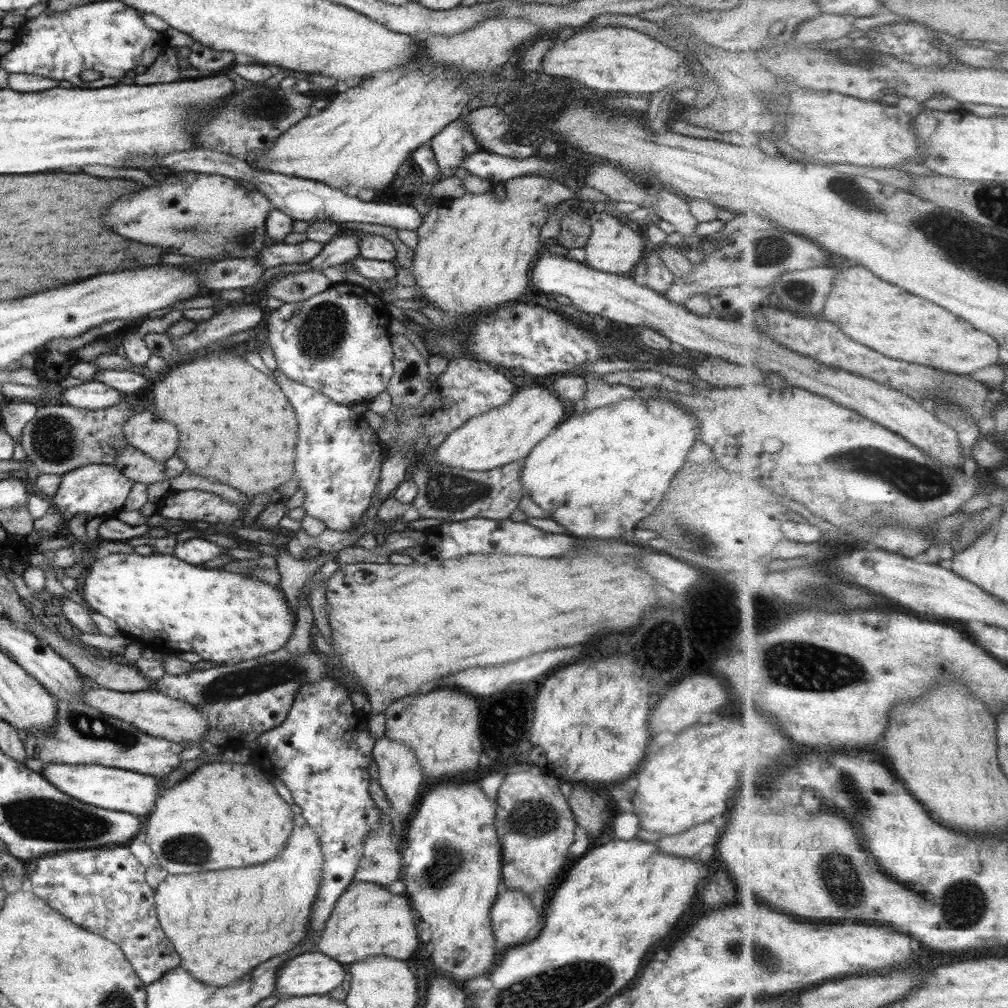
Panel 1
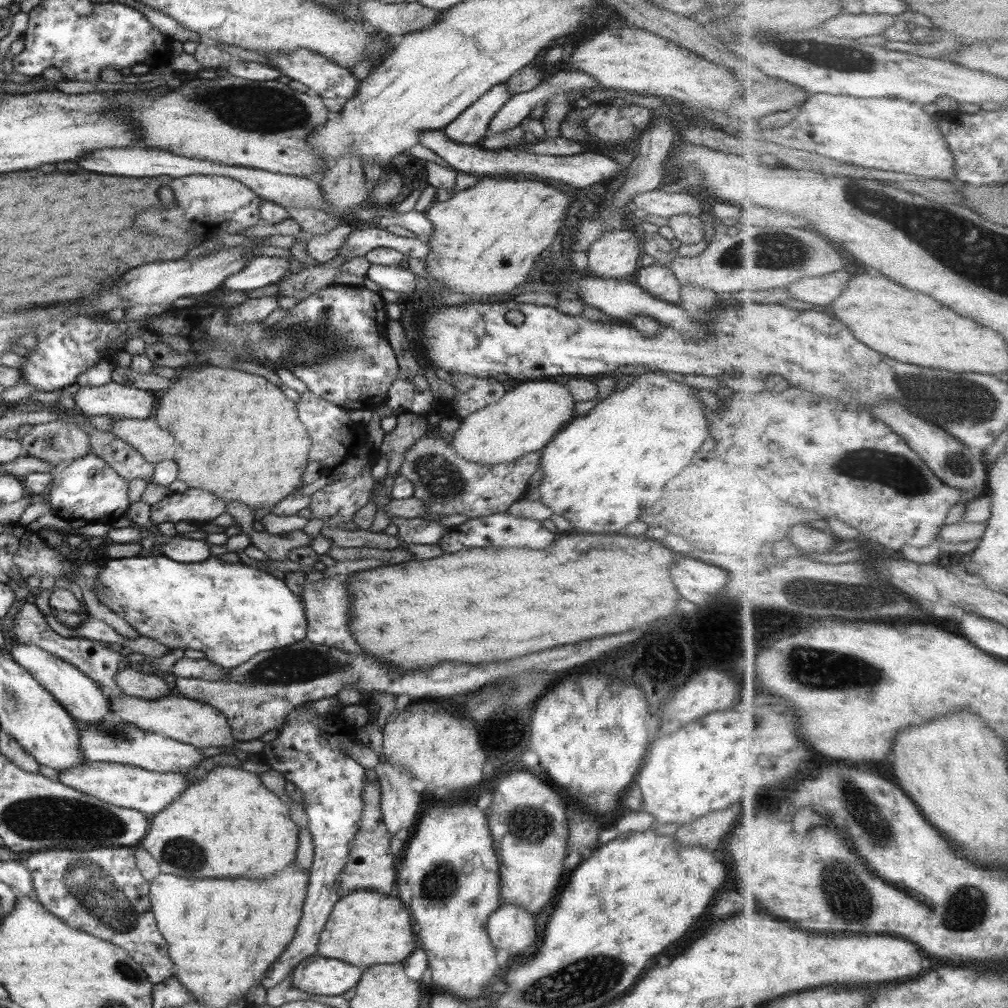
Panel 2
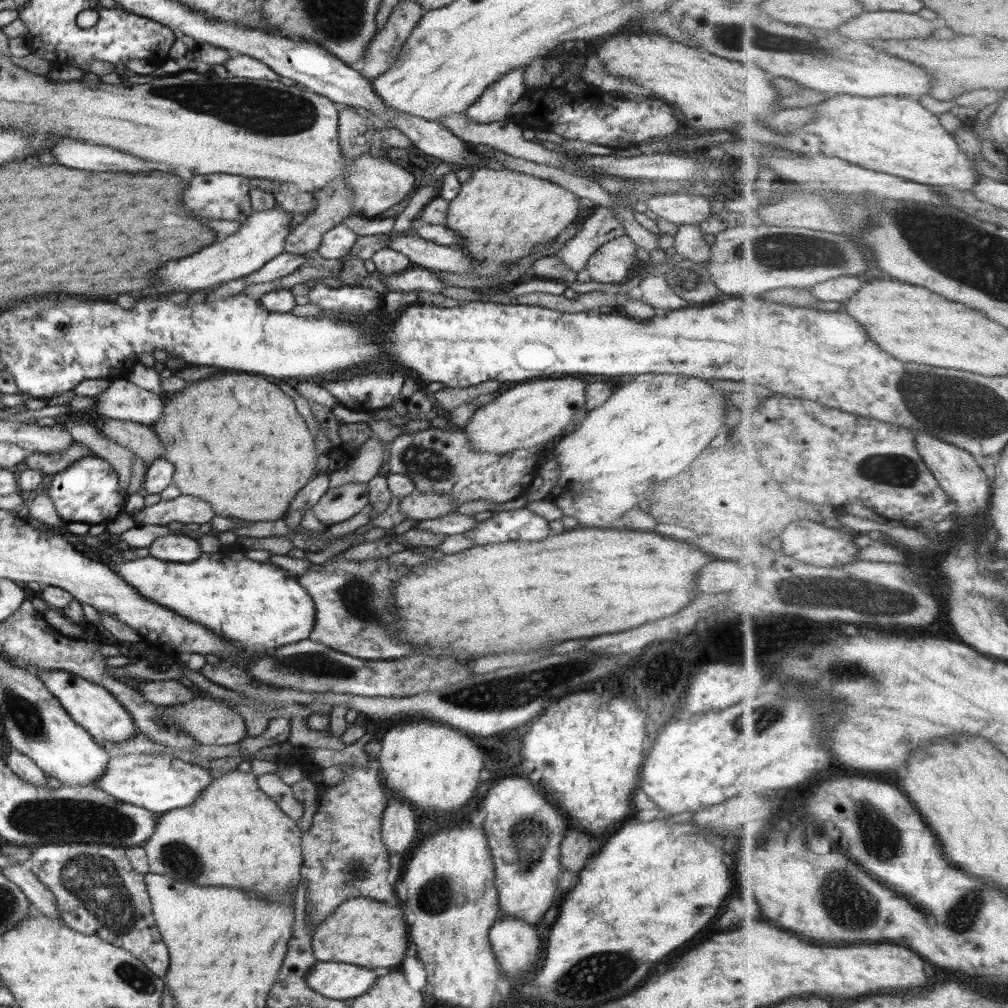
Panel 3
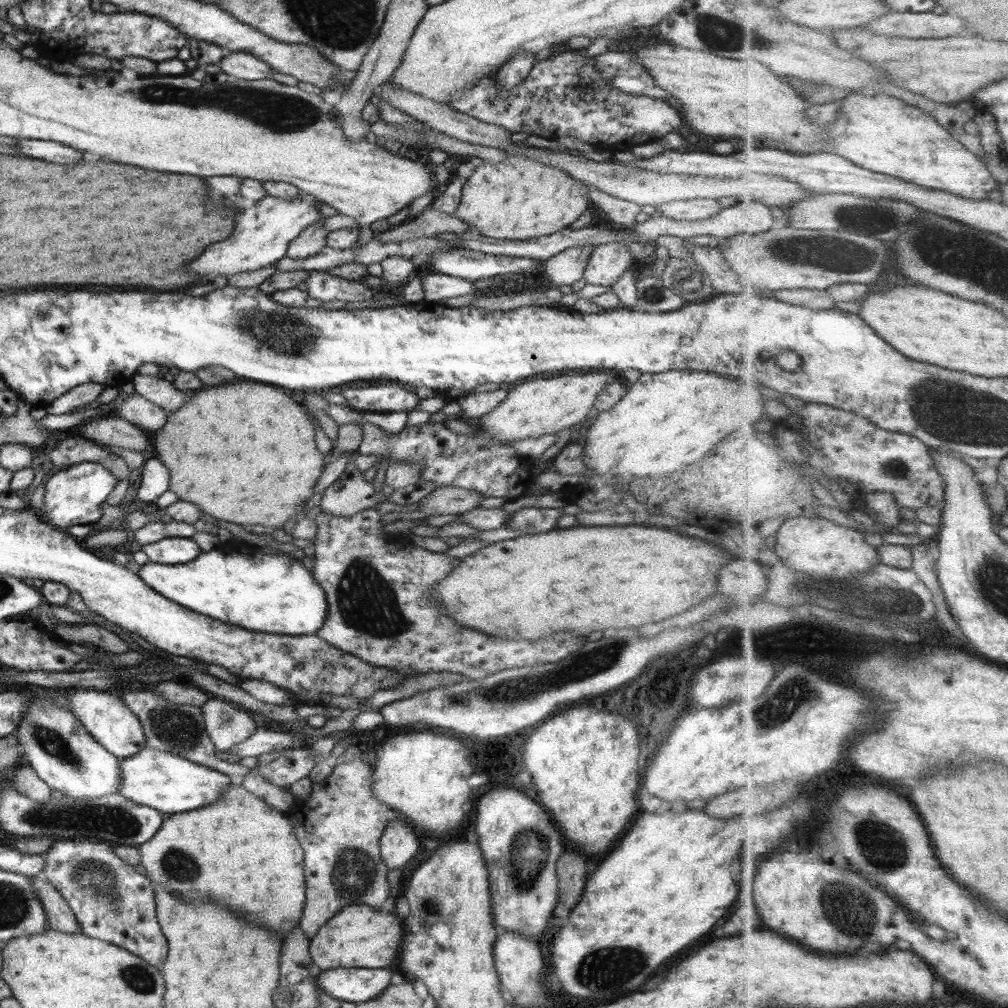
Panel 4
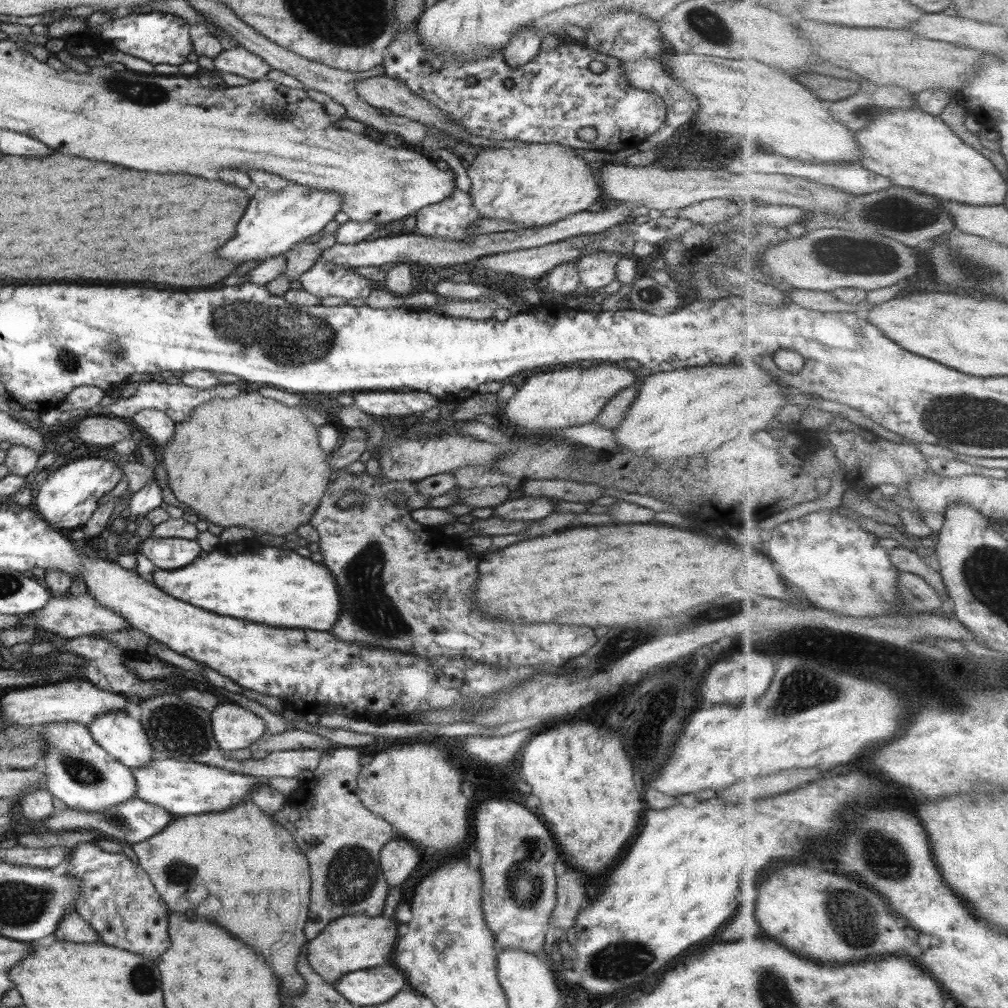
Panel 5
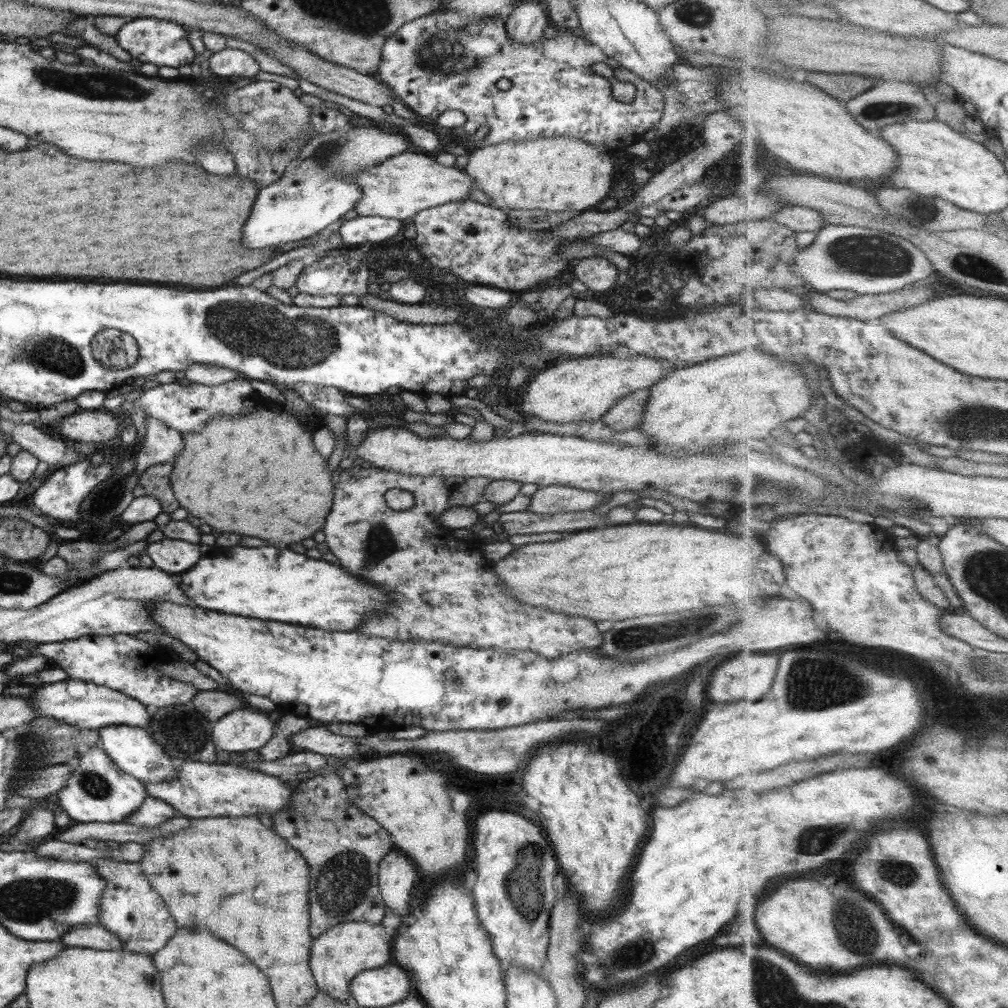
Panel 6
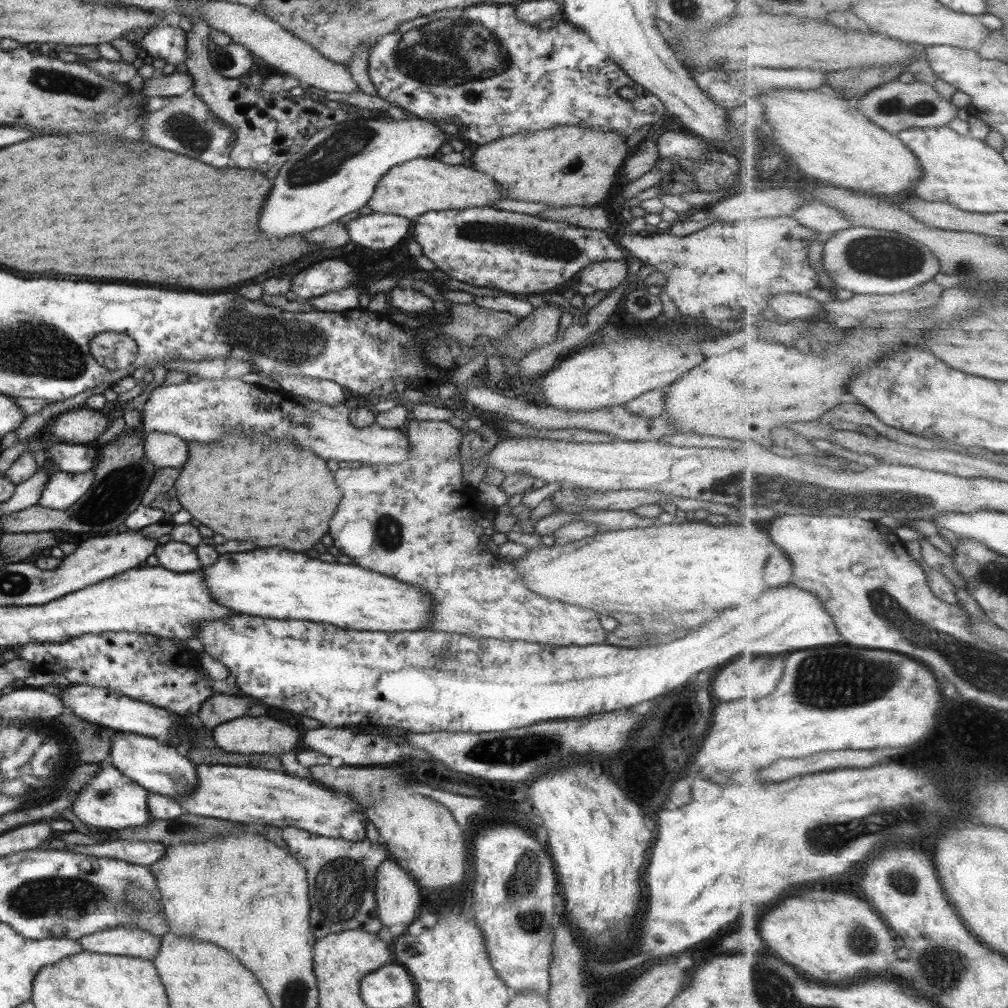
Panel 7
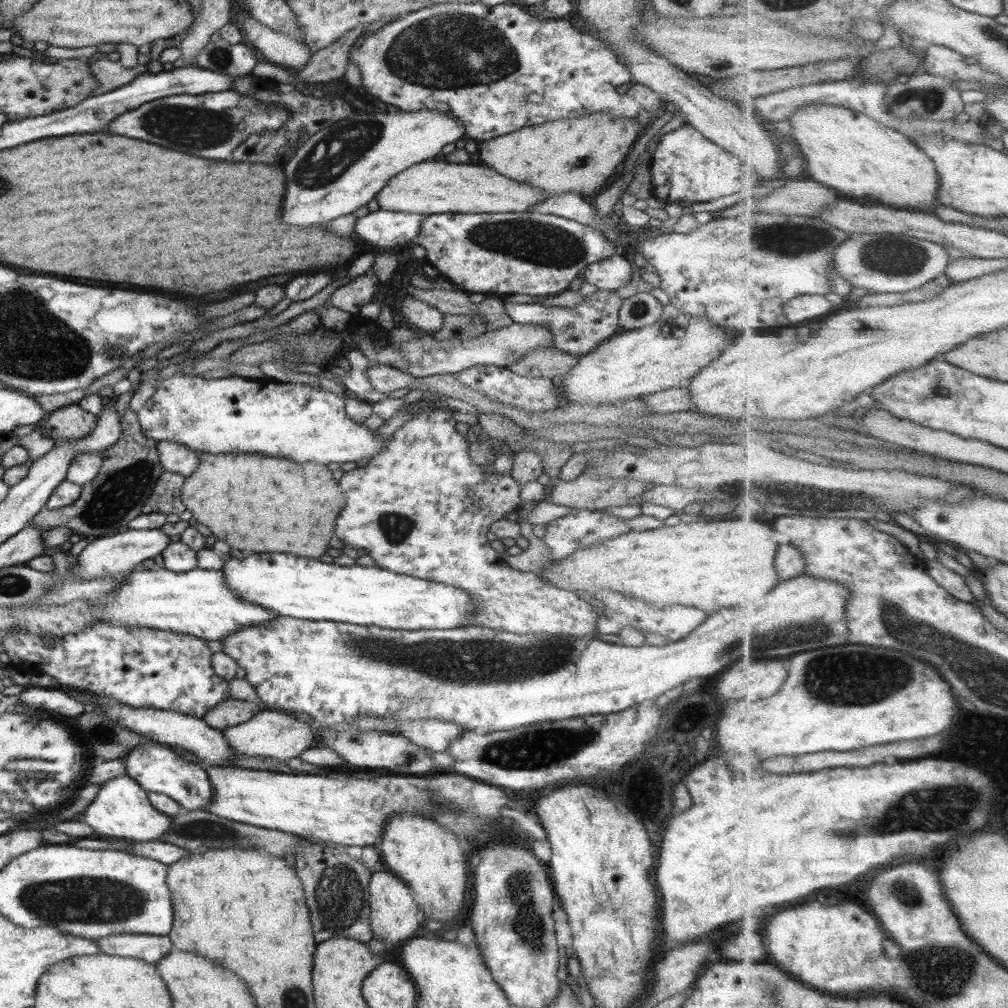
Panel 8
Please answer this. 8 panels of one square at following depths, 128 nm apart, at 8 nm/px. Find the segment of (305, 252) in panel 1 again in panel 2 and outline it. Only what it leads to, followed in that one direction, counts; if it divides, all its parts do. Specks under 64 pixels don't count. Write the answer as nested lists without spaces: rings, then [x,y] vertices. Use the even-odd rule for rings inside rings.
[[[338,224],[336,227],[322,234],[314,235],[307,240],[307,253],[318,260],[319,263],[325,263],[338,256],[340,248],[344,246],[348,234],[353,230],[352,224]]]

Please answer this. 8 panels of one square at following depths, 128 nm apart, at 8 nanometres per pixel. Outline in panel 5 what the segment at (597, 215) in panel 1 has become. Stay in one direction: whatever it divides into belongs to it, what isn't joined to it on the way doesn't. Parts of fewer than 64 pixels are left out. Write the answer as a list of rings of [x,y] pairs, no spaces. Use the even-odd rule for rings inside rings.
[[[590,252],[588,256],[577,259],[580,282],[594,291],[602,288],[616,278],[616,265],[624,256],[621,252]]]

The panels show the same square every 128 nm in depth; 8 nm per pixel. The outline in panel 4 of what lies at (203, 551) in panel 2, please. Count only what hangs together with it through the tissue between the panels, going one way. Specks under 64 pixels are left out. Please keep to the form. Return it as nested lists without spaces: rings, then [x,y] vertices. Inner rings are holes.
[[[164,538],[142,546],[142,551],[148,555],[150,563],[168,565],[192,562],[203,552],[190,538]]]

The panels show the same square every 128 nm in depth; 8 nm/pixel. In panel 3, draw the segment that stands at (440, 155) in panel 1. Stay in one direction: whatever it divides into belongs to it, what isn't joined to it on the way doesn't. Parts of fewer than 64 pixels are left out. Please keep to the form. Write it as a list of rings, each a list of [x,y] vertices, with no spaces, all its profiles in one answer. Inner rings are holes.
[[[520,66],[500,76],[486,88],[482,96],[463,113],[477,124],[504,121],[510,108],[526,93],[524,74],[527,67]]]

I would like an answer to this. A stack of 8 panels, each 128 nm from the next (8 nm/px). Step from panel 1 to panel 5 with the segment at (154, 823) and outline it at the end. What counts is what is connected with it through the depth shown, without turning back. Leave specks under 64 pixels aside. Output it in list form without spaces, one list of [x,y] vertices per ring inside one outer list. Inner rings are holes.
[[[251,799],[246,800],[243,804],[226,810],[226,812],[218,812],[218,814],[200,814],[186,815],[186,816],[174,816],[172,822],[154,836],[147,838],[145,841],[131,845],[132,850],[136,852],[136,858],[140,862],[140,867],[144,869],[150,880],[158,891],[158,894],[162,897],[162,900],[167,904],[169,910],[174,912],[180,912],[180,914],[188,914],[188,912],[194,912],[194,916],[198,918],[206,918],[222,928],[226,928],[232,936],[236,936],[238,940],[242,940],[244,944],[252,944],[252,950],[260,956],[264,956],[266,964],[274,970],[276,978],[278,978],[279,988],[284,988],[288,992],[304,992],[306,988],[306,981],[304,977],[300,975],[300,972],[296,969],[298,964],[298,958],[300,958],[300,952],[302,952],[302,946],[306,944],[306,935],[304,935],[304,926],[306,926],[306,920],[309,917],[310,904],[310,892],[311,892],[311,874],[309,871],[309,862],[306,855],[300,847],[296,844],[292,834],[290,832],[284,832],[286,828],[282,824],[276,824],[276,820],[272,820],[270,816],[266,816],[261,808],[256,806]]]

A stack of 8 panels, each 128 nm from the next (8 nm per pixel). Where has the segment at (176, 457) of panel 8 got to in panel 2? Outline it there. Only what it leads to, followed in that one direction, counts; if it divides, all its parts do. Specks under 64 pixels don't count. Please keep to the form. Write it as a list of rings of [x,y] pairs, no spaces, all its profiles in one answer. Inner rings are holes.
[[[114,381],[102,386],[82,386],[72,395],[76,402],[76,410],[89,416],[114,416],[116,419],[146,420],[153,417],[155,410],[154,394],[149,391],[140,390],[134,387],[123,387]]]

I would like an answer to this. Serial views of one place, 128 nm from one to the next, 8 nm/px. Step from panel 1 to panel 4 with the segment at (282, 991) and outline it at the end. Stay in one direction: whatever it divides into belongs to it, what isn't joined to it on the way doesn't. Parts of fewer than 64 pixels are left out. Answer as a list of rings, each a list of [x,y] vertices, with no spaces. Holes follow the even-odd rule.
[[[330,968],[316,977],[326,994],[354,1004],[374,1000],[390,986],[390,980],[392,971],[385,968]]]

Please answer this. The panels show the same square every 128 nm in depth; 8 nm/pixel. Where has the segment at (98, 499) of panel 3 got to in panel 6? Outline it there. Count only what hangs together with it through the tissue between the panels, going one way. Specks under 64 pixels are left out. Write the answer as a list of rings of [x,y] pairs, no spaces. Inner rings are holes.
[[[84,458],[72,466],[64,466],[54,471],[32,496],[32,504],[48,520],[63,526],[74,526],[75,522],[82,519],[80,514],[80,503],[92,493],[94,487],[102,485],[110,475],[114,475],[116,464],[104,462],[95,466],[90,458]]]

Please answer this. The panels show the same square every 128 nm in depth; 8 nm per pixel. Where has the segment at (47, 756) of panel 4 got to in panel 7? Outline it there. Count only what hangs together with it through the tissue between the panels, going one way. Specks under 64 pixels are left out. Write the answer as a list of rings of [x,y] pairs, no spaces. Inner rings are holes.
[[[110,760],[100,763],[100,770],[96,770],[94,778],[78,790],[72,801],[72,812],[93,830],[122,830],[122,828],[142,828],[150,824],[153,818],[147,806],[148,790],[136,784],[123,772],[120,772]]]

